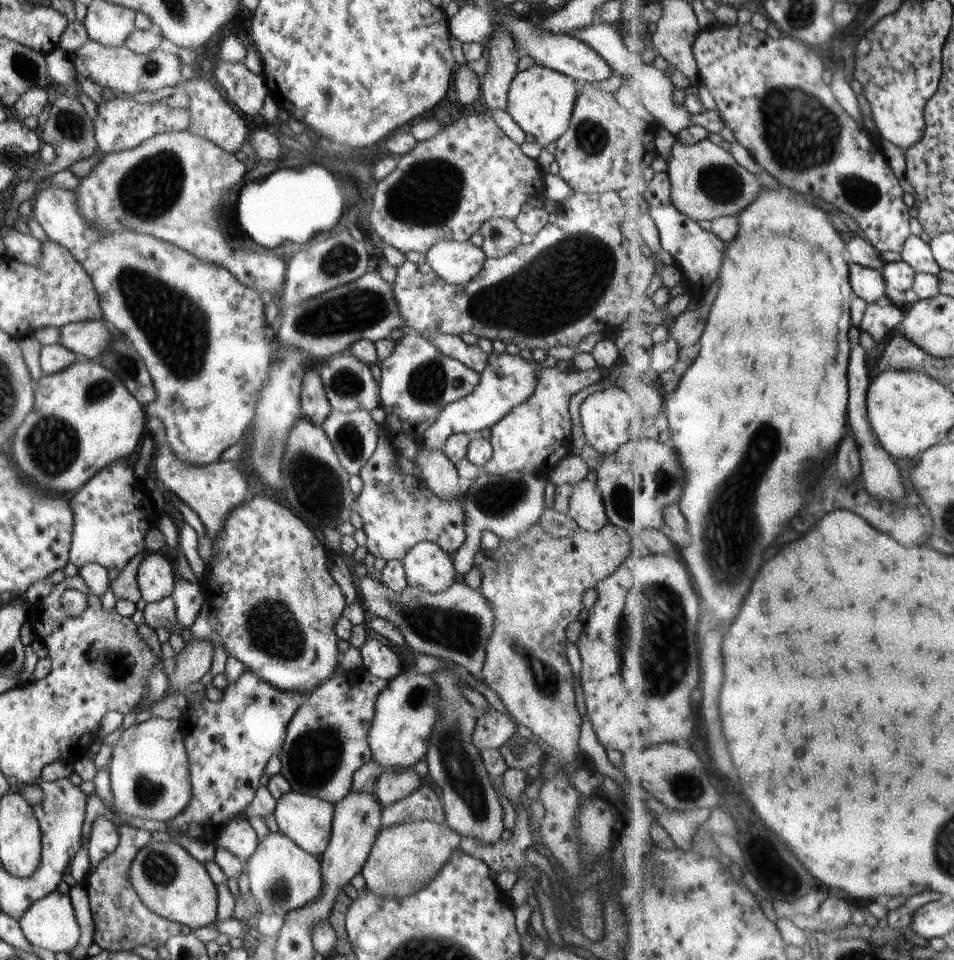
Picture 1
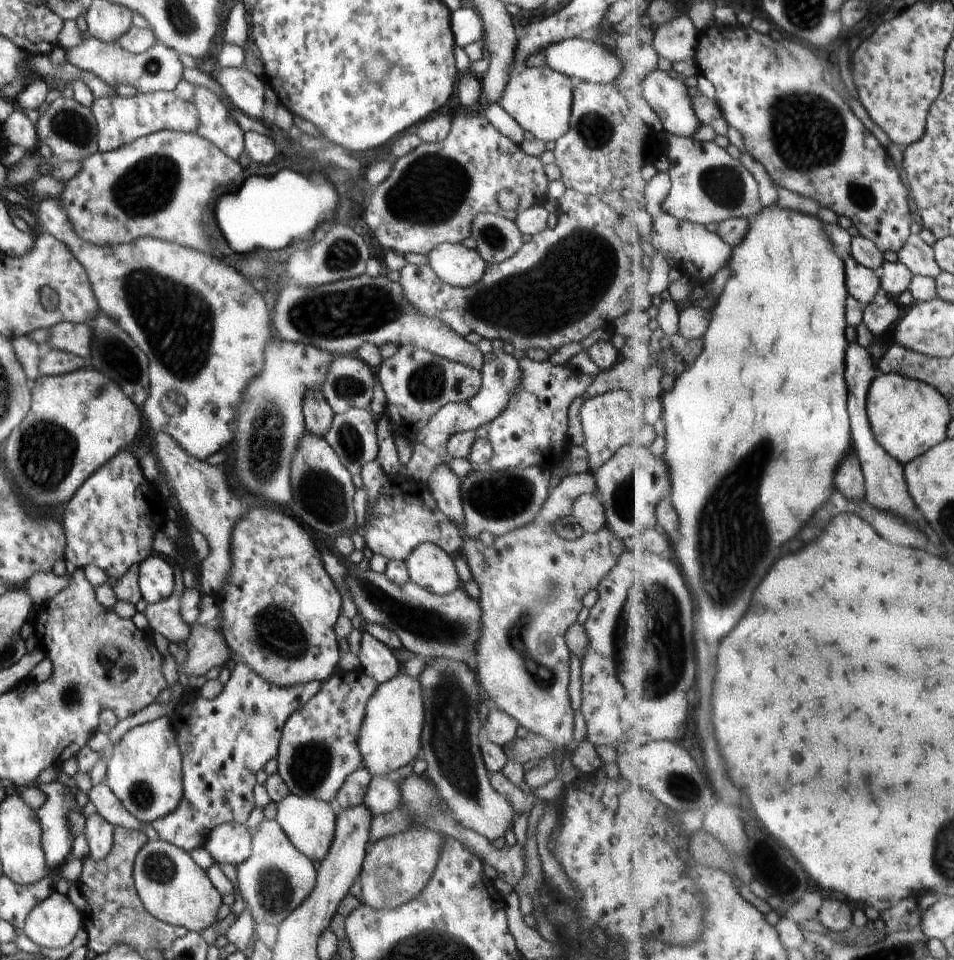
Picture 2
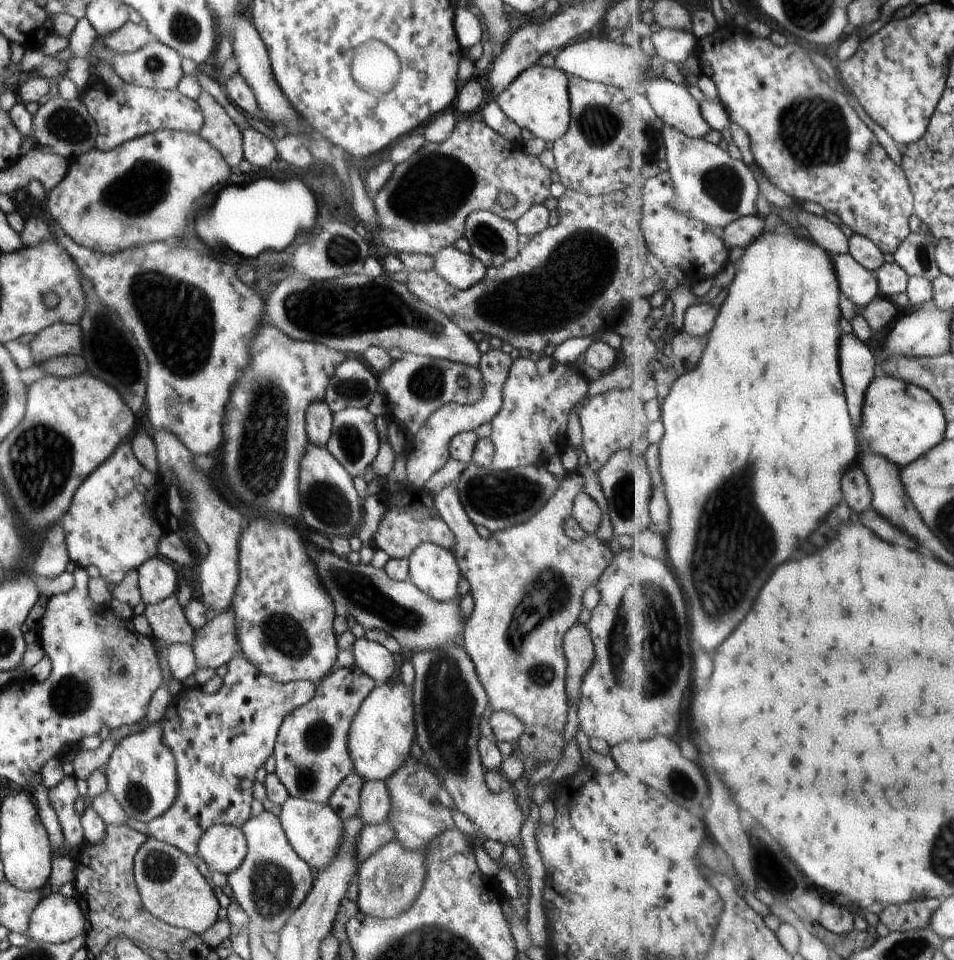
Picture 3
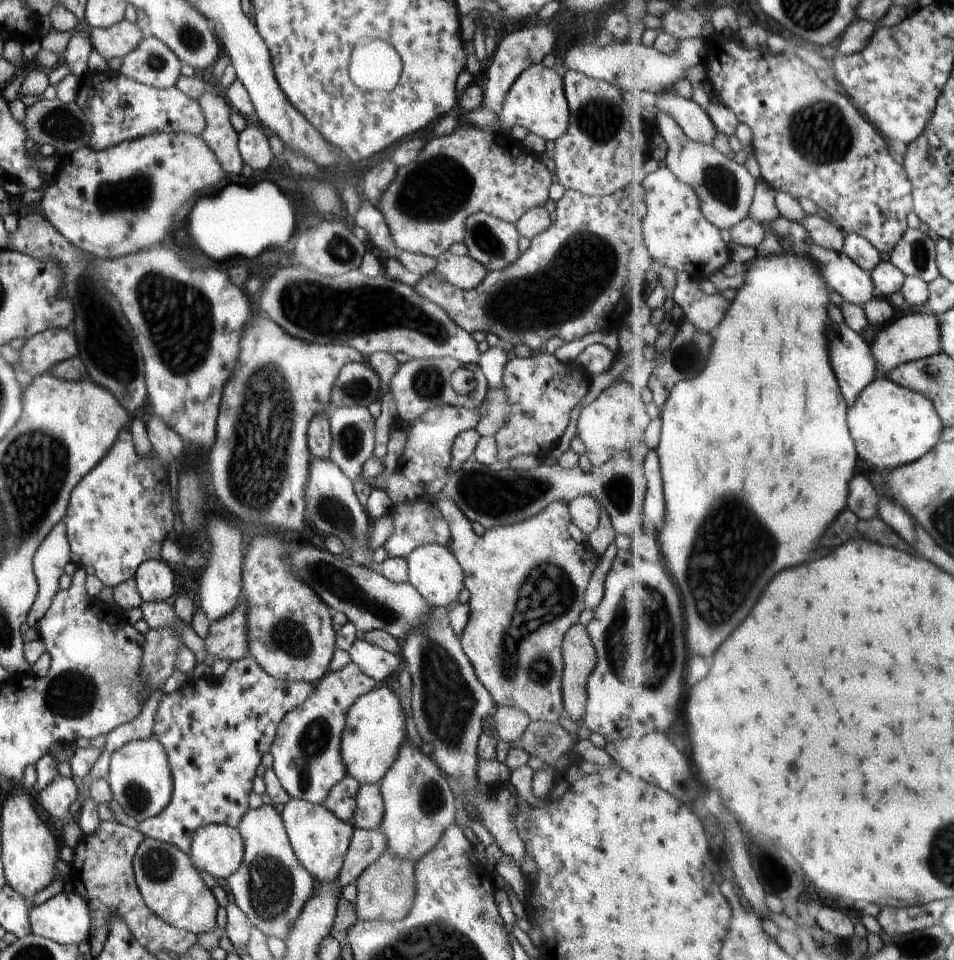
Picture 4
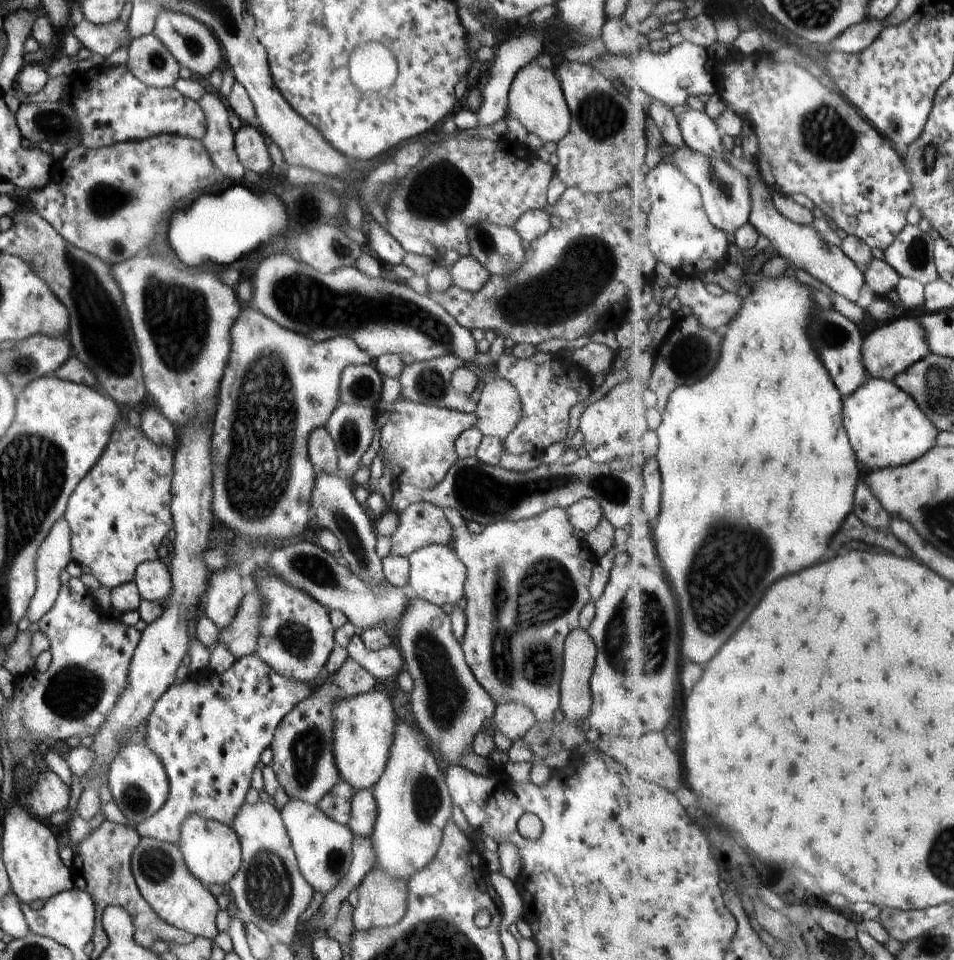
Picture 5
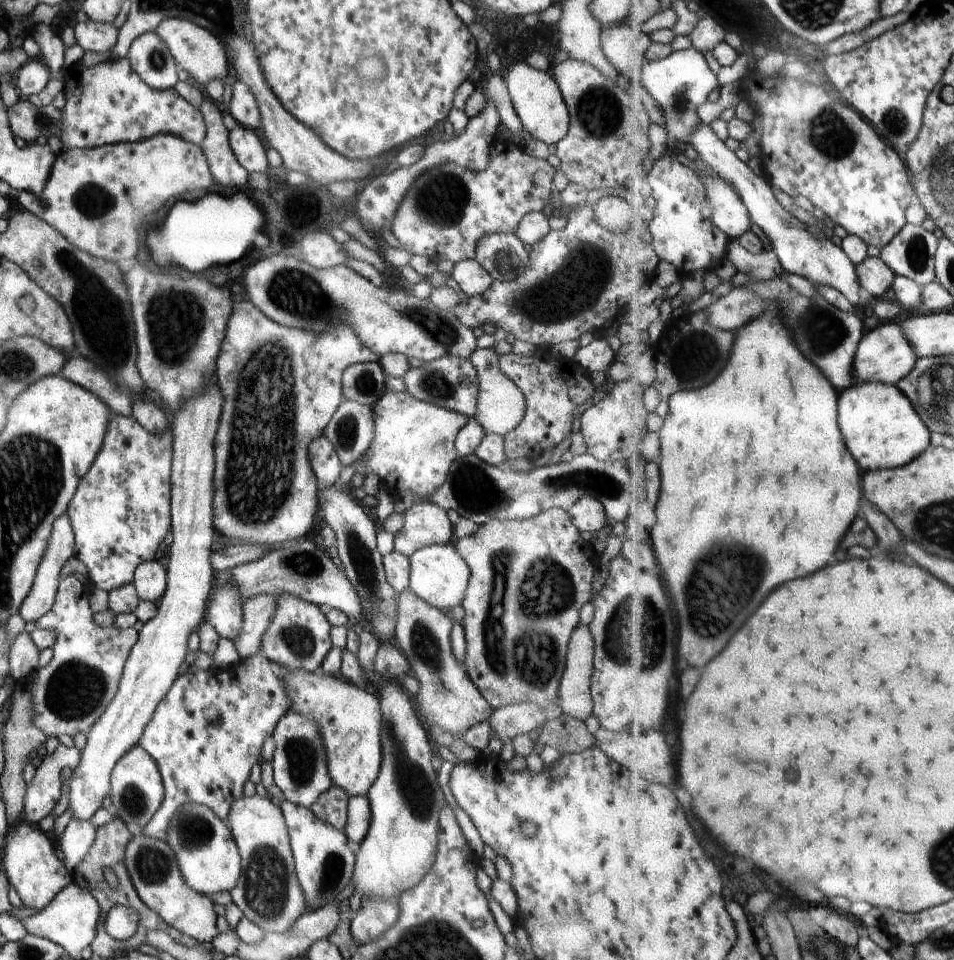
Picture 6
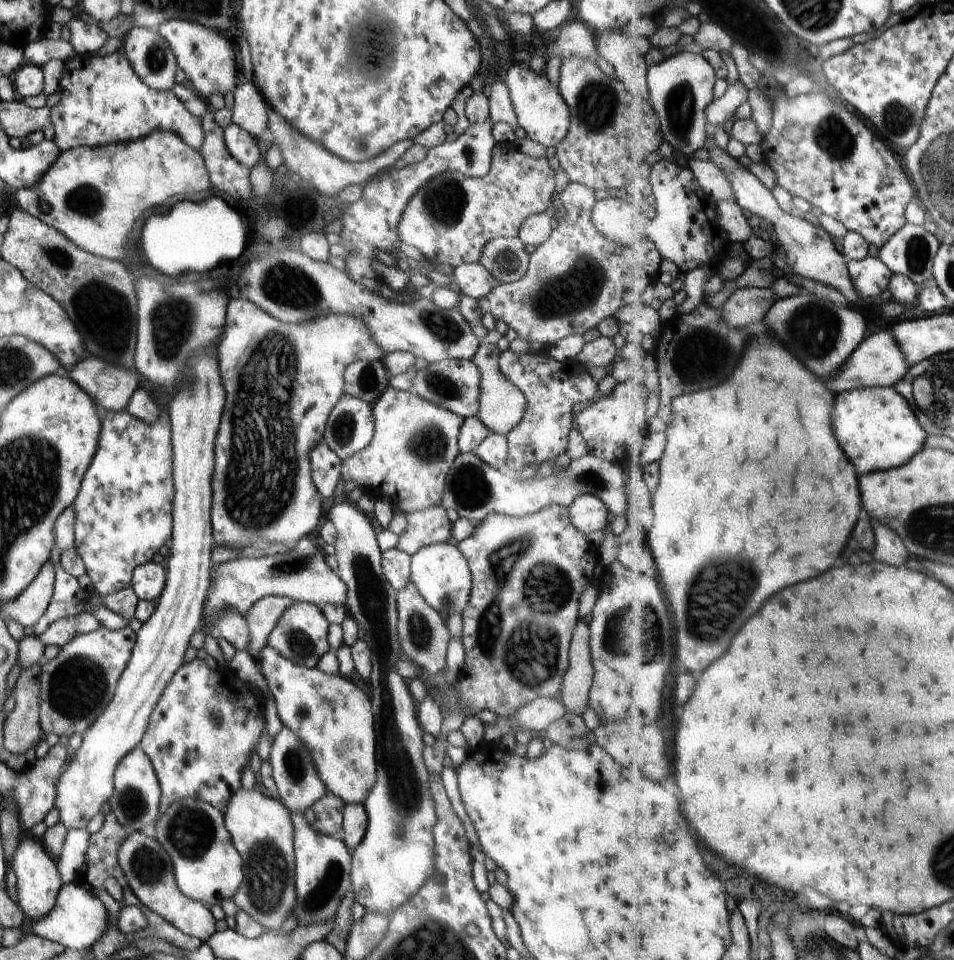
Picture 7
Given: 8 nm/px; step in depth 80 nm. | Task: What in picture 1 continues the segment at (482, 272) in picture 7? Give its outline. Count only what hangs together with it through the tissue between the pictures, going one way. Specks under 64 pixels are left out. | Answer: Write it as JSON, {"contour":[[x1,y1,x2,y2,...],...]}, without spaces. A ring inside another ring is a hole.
{"contour":[[438,241,425,254,426,263,451,285,470,282,481,270,487,259,480,247,470,241]]}

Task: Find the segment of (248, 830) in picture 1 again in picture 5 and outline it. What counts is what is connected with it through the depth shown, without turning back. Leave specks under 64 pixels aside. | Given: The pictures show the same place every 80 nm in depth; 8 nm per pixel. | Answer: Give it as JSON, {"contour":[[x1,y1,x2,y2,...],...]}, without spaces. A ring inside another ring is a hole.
{"contour":[[192,813,179,828,177,847,182,853,188,872,206,888,228,884,241,865,241,846,238,835,228,826,212,819,203,819]]}

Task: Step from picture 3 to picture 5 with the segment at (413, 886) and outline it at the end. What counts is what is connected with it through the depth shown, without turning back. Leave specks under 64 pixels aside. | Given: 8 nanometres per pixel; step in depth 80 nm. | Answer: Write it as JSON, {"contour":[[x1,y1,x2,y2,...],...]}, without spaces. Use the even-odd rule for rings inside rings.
{"contour":[[370,870,359,884,358,904,353,912,353,923,356,931,367,931,371,928,384,928,400,922,408,908,408,884,389,877,384,871]]}

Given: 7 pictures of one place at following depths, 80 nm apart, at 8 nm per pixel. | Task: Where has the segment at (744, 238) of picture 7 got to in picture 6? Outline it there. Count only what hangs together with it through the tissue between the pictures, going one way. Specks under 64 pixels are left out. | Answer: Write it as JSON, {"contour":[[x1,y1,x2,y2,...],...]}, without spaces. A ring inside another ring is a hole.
{"contour":[[717,174,715,179,704,181,714,209,715,223,733,239,740,239,752,228,750,211,740,193]]}

